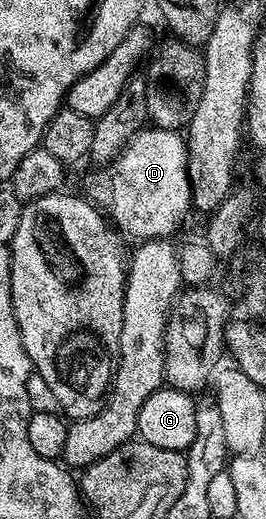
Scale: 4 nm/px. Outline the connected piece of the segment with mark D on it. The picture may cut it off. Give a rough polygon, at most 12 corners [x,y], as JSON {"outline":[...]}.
{"outline":[[139,130],[91,178],[134,240],[192,213],[180,131]]}

